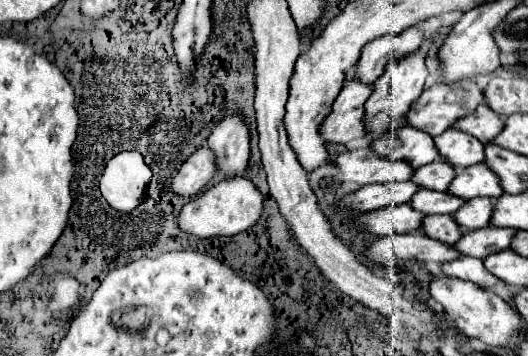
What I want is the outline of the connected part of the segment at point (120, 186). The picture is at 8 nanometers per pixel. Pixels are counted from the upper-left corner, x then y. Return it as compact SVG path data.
M139 151L117 153L103 169L99 189L109 207L121 213L133 211L145 195L151 169Z

